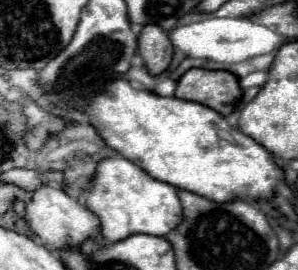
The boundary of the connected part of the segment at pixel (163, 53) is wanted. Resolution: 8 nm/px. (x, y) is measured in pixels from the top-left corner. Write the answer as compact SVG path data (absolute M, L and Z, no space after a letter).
M145 25L139 35L139 55L151 75L163 73L173 57L169 35L163 29L157 29L157 25Z

